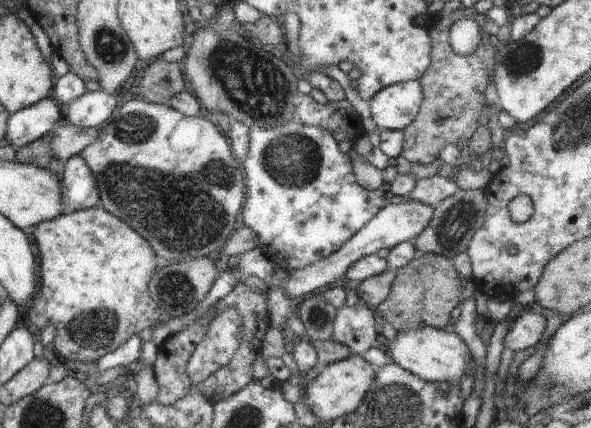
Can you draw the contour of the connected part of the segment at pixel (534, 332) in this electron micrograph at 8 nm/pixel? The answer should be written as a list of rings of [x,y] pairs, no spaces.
[[[524,313],[513,318],[514,324],[508,329],[504,339],[504,348],[515,352],[532,349],[542,337],[546,319],[536,313]]]

